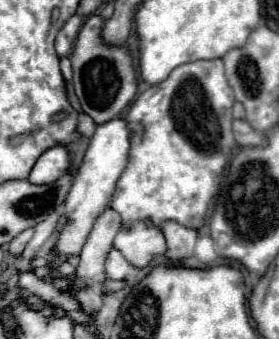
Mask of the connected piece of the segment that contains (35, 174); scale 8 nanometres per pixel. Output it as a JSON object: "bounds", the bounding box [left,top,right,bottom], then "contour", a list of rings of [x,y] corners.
{"bounds":[27,146,71,184],"contour":[[[53,146],[49,150],[45,150],[35,166],[31,168],[27,180],[31,184],[51,184],[55,182],[65,170],[69,170],[71,160],[69,160],[69,152],[65,146]]]}

